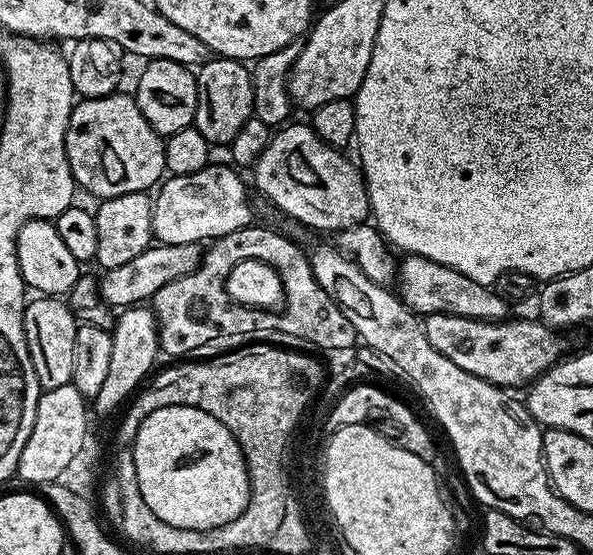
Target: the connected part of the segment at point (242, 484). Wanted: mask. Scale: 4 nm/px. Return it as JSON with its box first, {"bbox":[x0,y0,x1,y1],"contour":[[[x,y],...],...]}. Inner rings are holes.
{"bbox":[133,407,251,531],"contour":[[[166,407],[149,413],[137,429],[133,452],[140,497],[161,521],[165,521],[165,525],[190,531],[208,531],[224,527],[247,510],[251,482],[243,451],[227,426],[200,407]]]}

